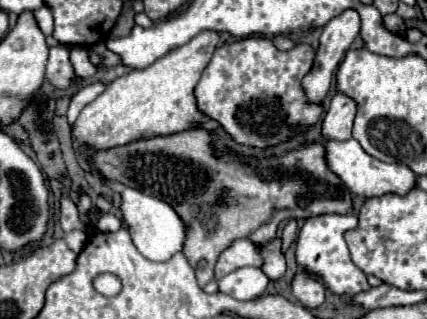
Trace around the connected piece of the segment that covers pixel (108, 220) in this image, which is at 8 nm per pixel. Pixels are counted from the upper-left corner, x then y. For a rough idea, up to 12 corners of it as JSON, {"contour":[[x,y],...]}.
{"contour":[[112,212],[102,214],[96,222],[100,232],[120,230],[120,218]]}

